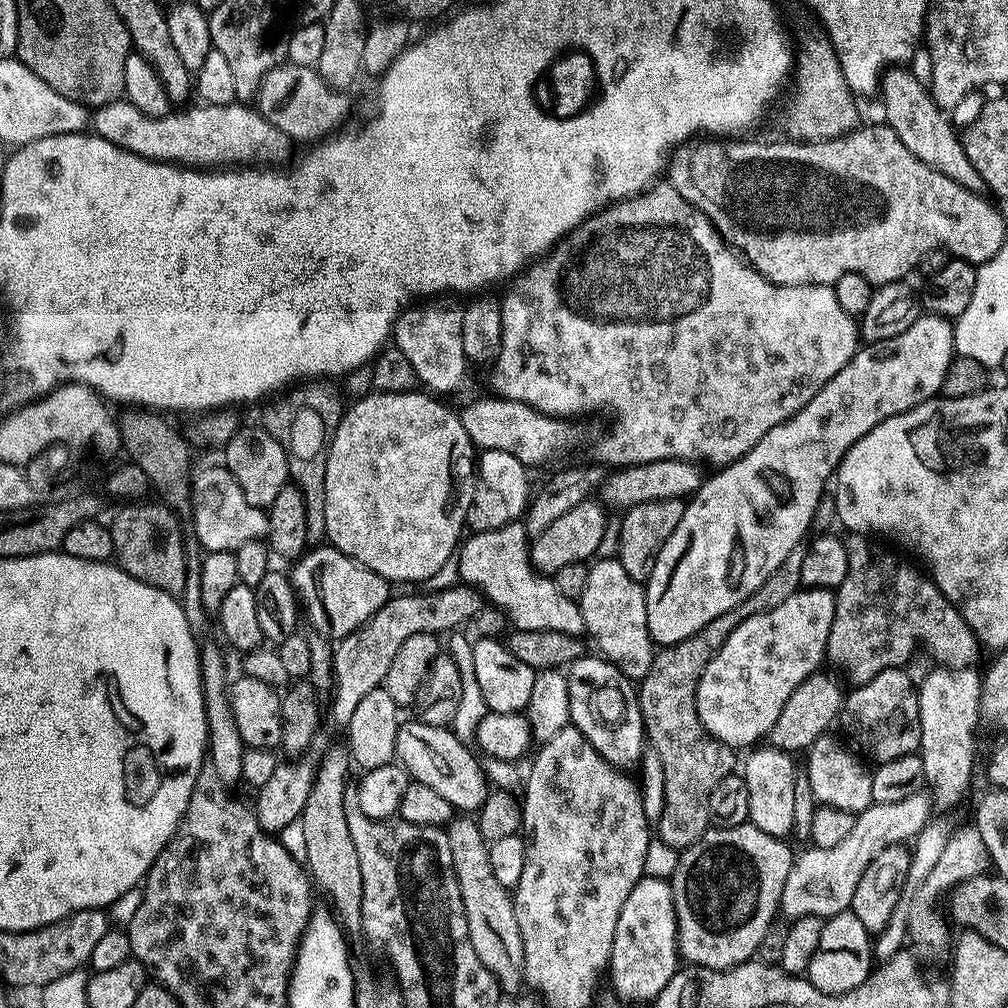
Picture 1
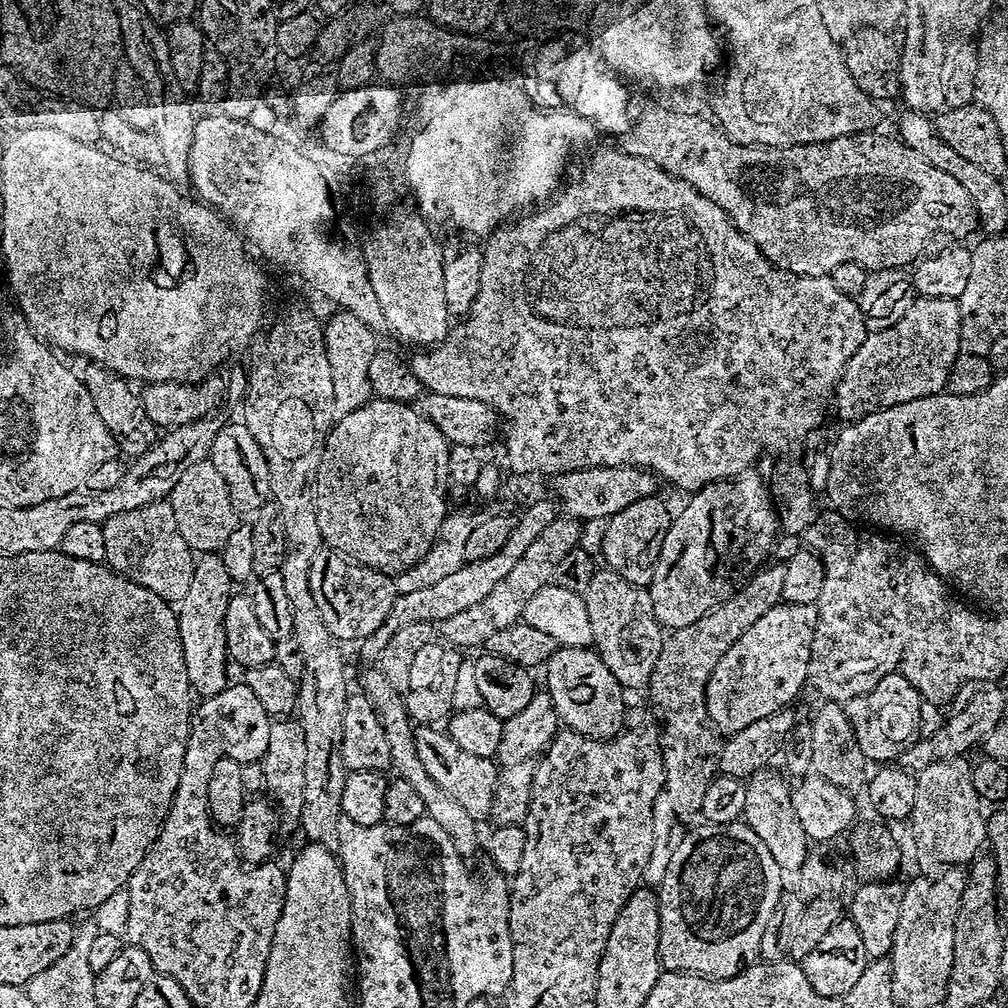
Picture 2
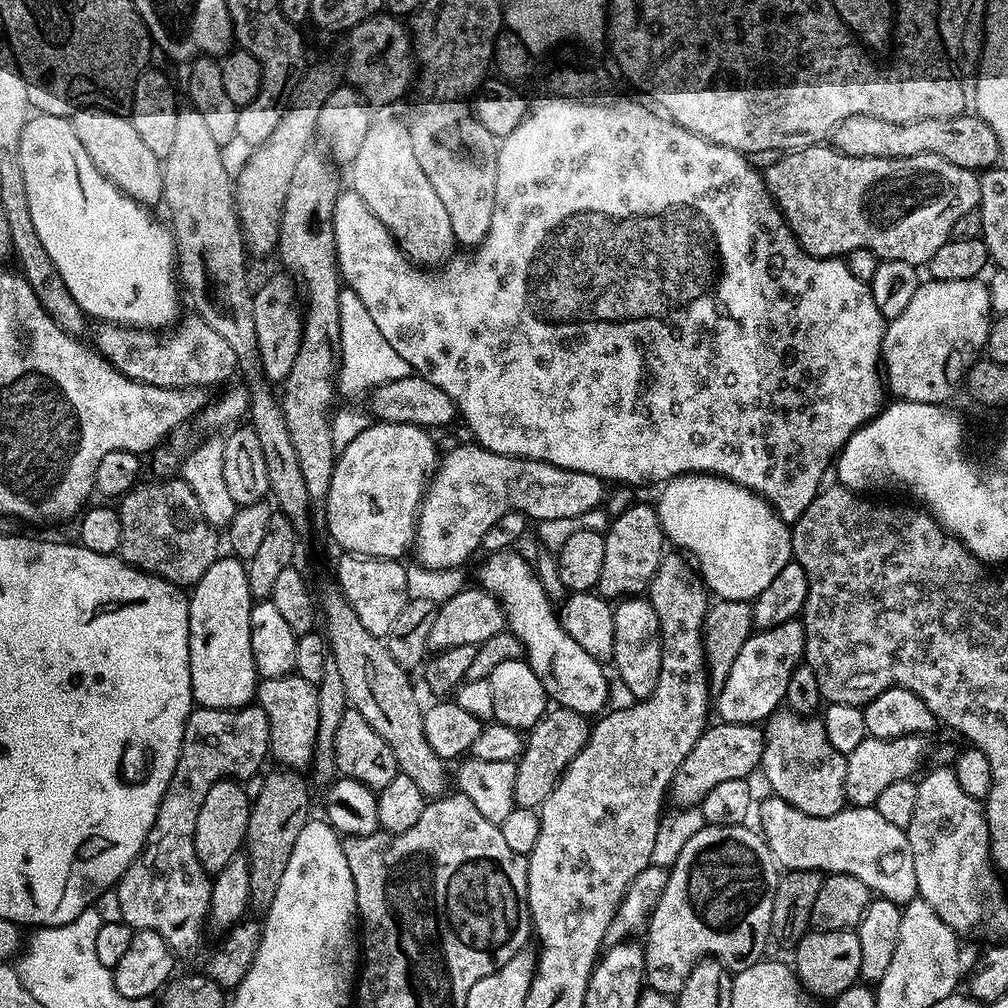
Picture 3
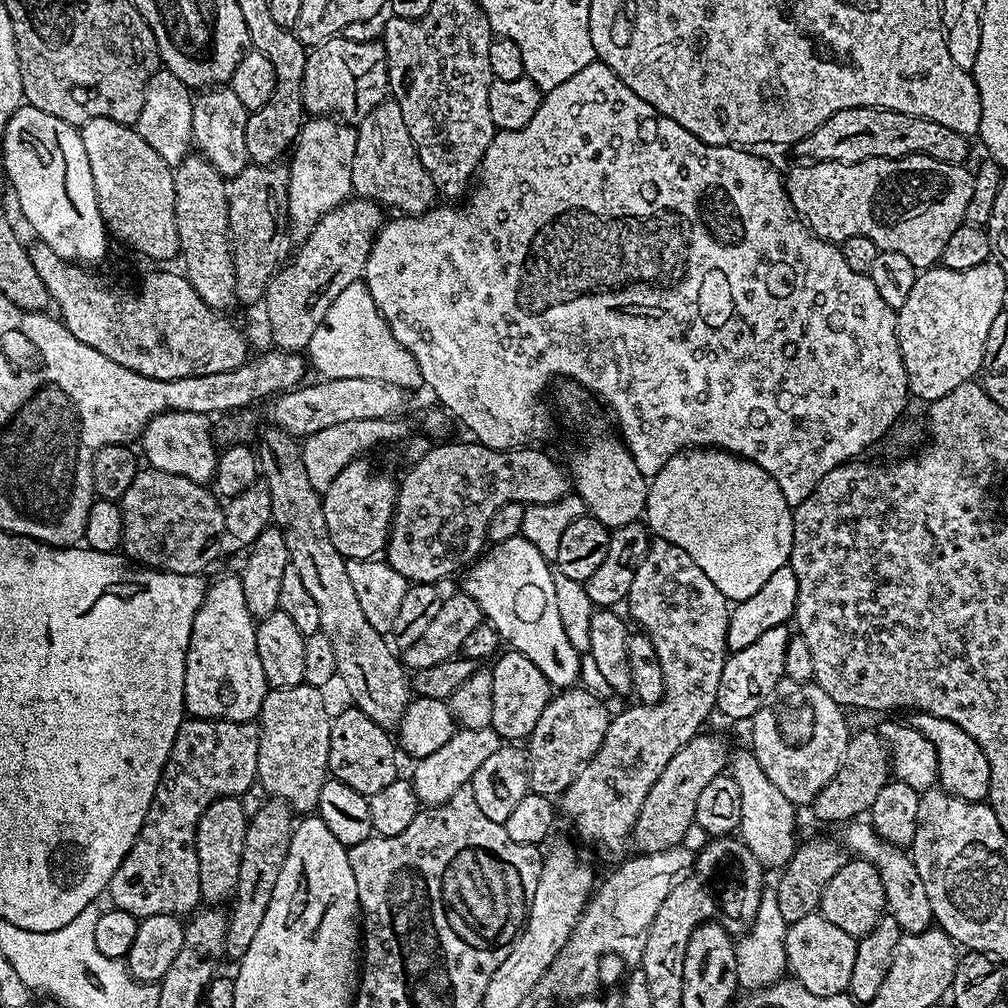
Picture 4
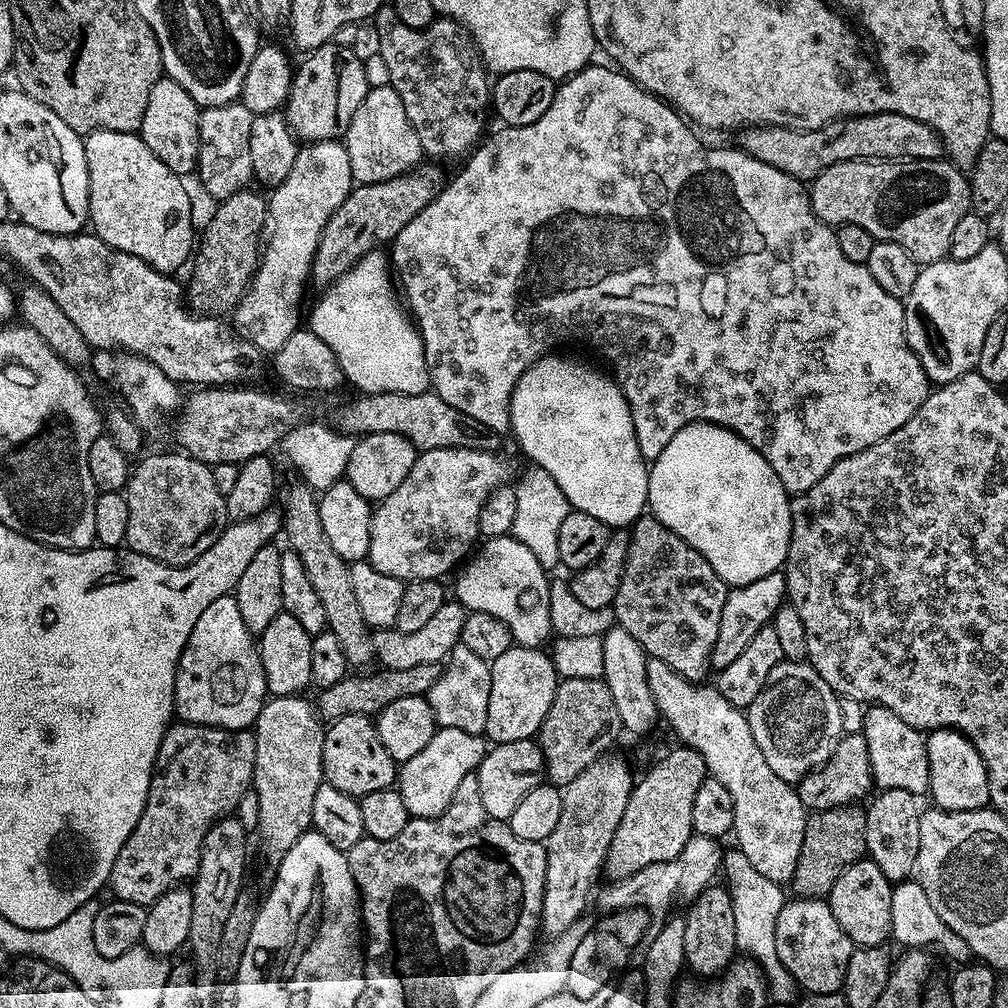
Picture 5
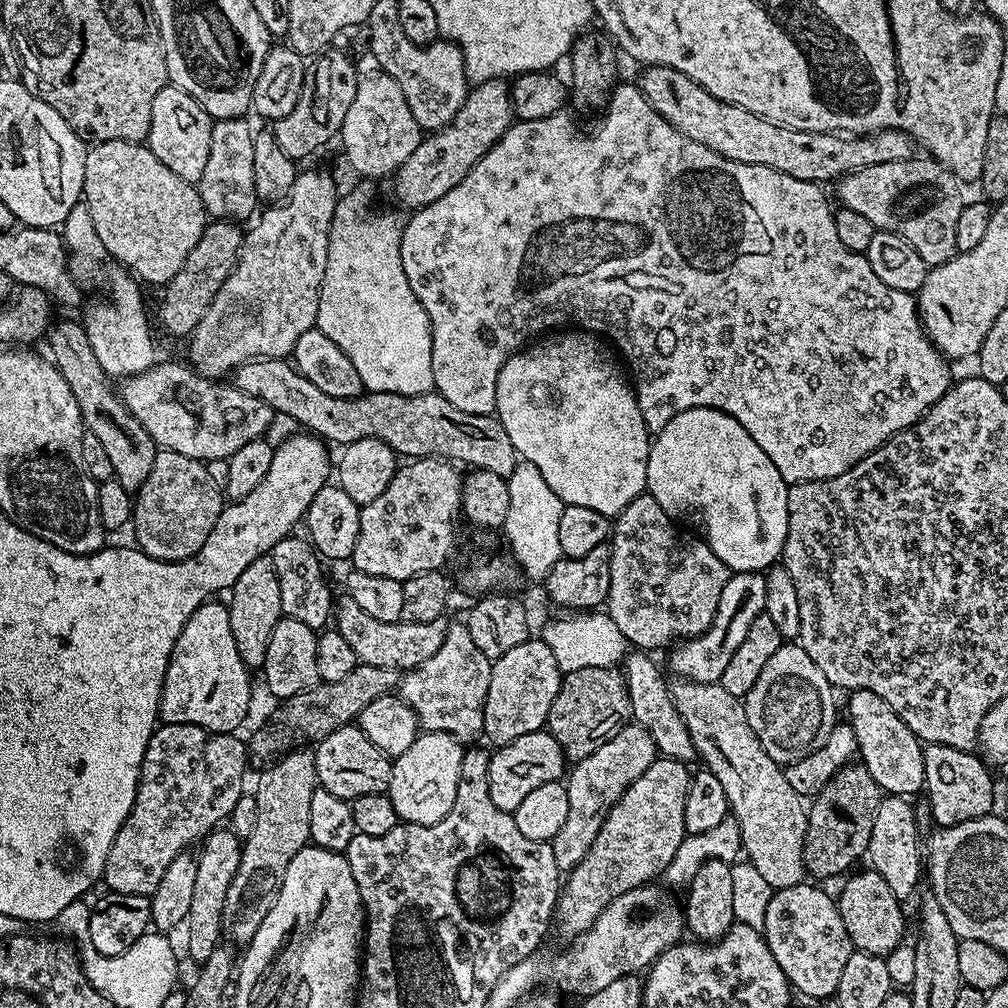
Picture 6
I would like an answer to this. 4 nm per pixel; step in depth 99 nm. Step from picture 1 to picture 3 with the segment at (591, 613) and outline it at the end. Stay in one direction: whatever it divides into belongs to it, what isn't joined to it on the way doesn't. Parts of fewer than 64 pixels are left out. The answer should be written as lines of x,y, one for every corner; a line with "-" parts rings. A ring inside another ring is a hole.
624,598
613,607
614,650
611,663
616,664
616,676
626,683
637,701
645,700
654,690
660,673
660,627
658,614
646,598

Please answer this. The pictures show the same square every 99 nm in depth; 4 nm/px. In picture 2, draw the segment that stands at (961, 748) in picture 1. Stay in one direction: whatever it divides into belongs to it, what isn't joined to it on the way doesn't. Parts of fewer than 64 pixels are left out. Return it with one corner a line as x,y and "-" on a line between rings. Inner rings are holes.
957,758
955,760
943,760
942,762
934,762
930,766
926,766
926,770
922,770
916,776
916,785
918,786
918,795
914,798
914,810
910,817
910,825
912,824
912,844
916,847
916,860
920,863
919,870
924,874
936,874
941,870
947,869
949,866
964,866
969,862
976,859
978,853
981,851
980,847
985,847
986,841
988,839
988,822
986,819
986,812
983,812
980,807
982,807
982,801
978,790
974,790
974,778
972,777
973,765
971,763
967,764
967,759

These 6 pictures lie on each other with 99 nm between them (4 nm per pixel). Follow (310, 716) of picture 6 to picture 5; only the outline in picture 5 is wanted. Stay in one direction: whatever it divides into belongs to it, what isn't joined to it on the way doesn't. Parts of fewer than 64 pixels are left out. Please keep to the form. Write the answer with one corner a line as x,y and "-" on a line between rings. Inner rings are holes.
422,662
422,666
410,666
410,670
379,670
369,676
364,674
348,674
336,685
323,689
319,693
318,712
325,721
331,722
342,718
346,714
358,714
359,716
372,716
382,711
390,702
398,702
398,698
410,698
411,696
427,697
430,686
438,682
440,677
440,664
-
356,675
356,676
353,676

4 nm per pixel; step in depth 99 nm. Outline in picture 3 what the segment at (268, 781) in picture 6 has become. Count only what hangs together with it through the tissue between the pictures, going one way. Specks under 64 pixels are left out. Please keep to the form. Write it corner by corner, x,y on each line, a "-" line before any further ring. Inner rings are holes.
297,674
261,679
256,685
255,703
270,722
268,746
271,759
277,765
293,770
304,770
312,763
318,738
317,685
311,684

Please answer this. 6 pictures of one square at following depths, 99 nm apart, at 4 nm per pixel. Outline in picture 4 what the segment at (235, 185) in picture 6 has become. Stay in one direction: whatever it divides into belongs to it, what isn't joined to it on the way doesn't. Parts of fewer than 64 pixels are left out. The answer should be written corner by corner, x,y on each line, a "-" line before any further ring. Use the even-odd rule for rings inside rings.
217,86
204,90
192,101
192,138
199,155
207,160
219,176
231,178
247,168
250,161
246,154
246,122
249,111
231,87

